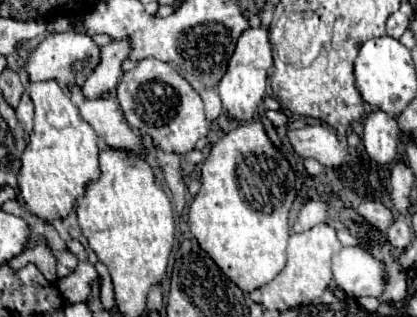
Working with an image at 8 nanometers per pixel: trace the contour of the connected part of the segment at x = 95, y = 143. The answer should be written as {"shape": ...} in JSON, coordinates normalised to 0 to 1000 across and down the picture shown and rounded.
{"shape":[[[67,256],[58,274],[82,325],[86,369],[67,457],[53,483],[43,596],[62,659],[120,703],[158,685],[177,640],[201,615],[206,590],[240,558],[235,483],[245,464],[240,432],[192,369],[187,338],[168,319],[163,287],[149,281],[139,256]]]}

